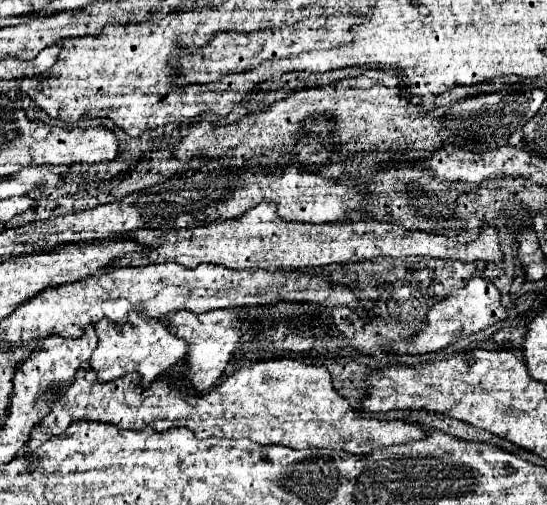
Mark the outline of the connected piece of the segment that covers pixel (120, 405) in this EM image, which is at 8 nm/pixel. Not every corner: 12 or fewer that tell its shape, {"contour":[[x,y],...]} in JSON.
{"contour":[[242,367],[204,395],[80,368],[24,455],[76,419],[354,455],[426,437],[356,415],[324,367]]}

